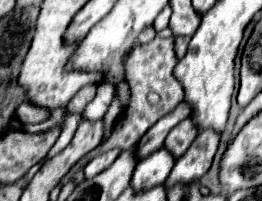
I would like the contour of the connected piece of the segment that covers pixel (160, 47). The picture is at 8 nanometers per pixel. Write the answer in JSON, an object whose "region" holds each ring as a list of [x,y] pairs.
{"region":[[[156,36],[148,44],[136,44],[134,46],[134,50],[130,52],[130,56],[128,56],[128,60],[124,64],[126,66],[126,82],[130,84],[130,90],[132,90],[130,106],[118,118],[118,122],[116,122],[108,142],[104,142],[102,146],[92,150],[88,156],[84,156],[84,160],[80,160],[80,164],[76,164],[76,168],[72,168],[70,174],[66,174],[62,184],[70,182],[70,176],[78,168],[82,168],[88,160],[92,160],[92,156],[98,156],[100,152],[106,152],[108,148],[118,148],[118,150],[132,148],[148,132],[148,128],[156,124],[156,120],[160,120],[162,116],[172,112],[172,108],[176,108],[176,104],[180,104],[184,100],[184,88],[174,78],[176,62],[178,62],[178,58],[174,56],[174,38],[160,38],[160,36]]]}

